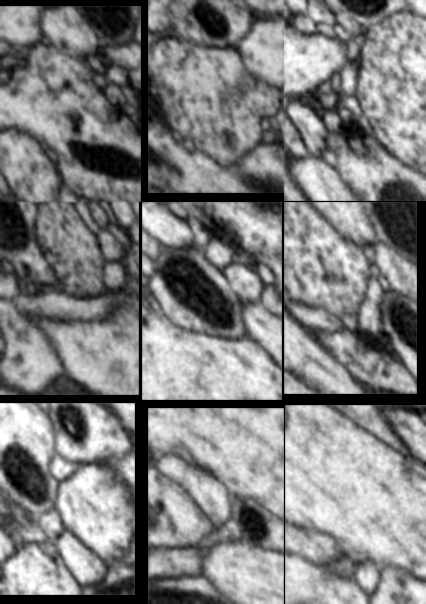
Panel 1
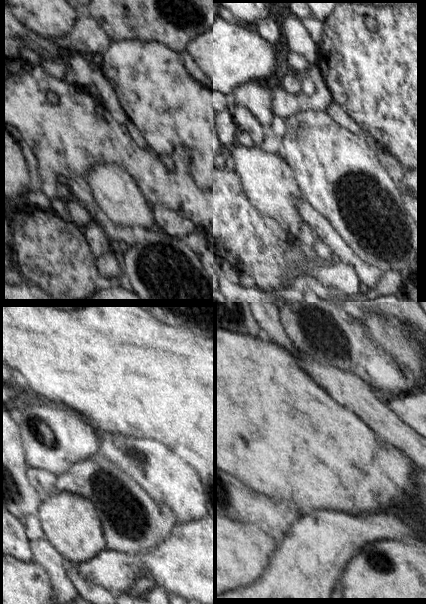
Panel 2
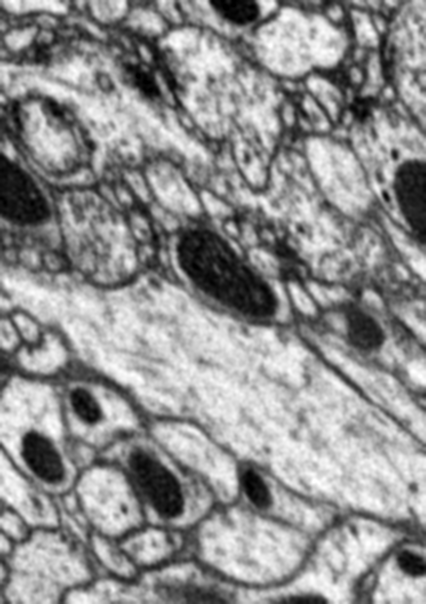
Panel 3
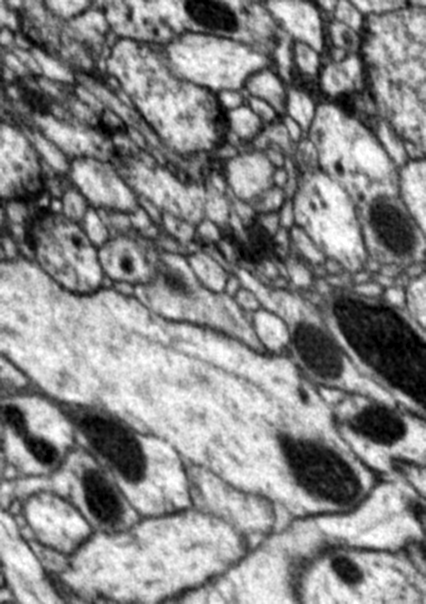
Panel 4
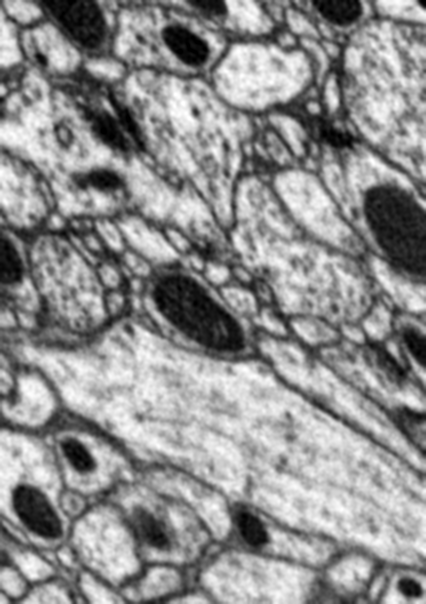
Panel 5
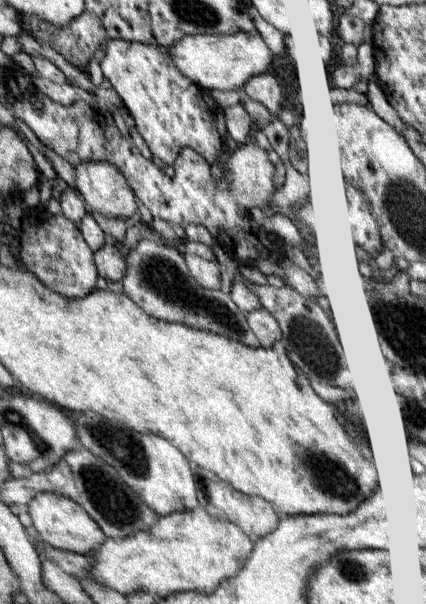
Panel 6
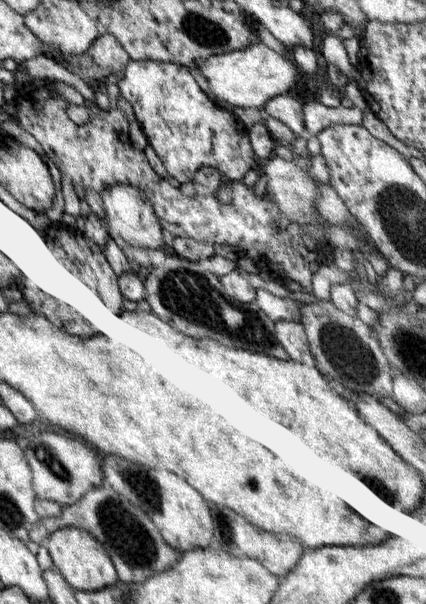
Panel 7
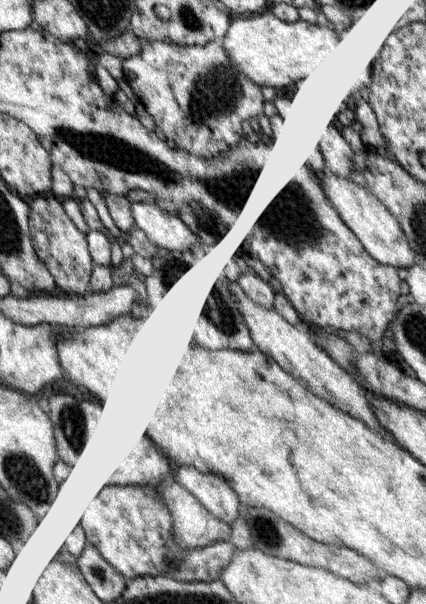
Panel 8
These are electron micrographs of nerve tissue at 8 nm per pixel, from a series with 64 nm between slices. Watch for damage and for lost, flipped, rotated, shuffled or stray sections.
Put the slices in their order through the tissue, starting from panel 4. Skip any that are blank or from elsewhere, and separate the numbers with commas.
4, 6, 7, 2, 3, 5, 1, 8

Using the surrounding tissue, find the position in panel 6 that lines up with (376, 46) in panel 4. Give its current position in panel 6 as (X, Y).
(391, 37)

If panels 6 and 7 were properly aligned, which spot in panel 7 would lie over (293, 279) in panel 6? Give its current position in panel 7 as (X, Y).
(323, 286)

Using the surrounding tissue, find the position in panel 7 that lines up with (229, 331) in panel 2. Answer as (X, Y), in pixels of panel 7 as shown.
(256, 354)

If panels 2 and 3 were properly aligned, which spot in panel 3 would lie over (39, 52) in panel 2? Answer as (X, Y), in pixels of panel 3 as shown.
(91, 32)

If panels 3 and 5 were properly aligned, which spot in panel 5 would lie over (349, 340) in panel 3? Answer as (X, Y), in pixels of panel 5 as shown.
(325, 367)

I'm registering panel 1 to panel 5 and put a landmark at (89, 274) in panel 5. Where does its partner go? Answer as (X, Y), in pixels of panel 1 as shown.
(89, 240)

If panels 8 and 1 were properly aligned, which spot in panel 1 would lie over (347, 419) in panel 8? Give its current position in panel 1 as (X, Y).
(338, 415)

